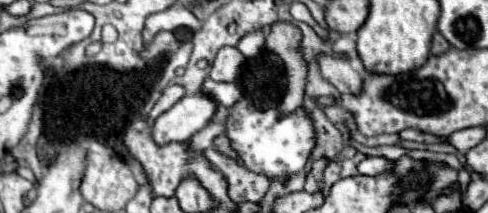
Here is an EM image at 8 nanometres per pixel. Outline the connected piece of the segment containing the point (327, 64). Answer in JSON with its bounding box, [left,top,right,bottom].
[319,54,361,94]

